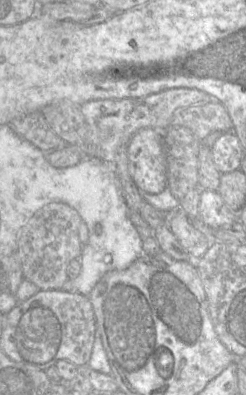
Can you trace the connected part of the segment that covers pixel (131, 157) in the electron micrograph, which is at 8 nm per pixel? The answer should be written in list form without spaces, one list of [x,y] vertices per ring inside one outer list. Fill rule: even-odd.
[[[144,128],[127,145],[129,172],[142,193],[159,194],[167,187],[162,132]]]

